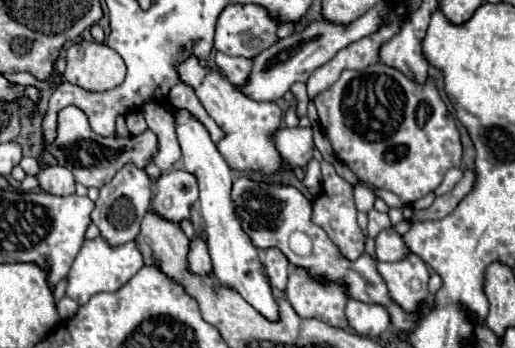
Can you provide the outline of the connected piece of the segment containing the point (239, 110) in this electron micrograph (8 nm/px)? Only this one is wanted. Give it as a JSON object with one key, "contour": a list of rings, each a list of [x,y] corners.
{"contour":[[[188,55],[182,63],[176,65],[178,77],[194,89],[196,97],[204,105],[206,113],[218,123],[220,129],[224,129],[228,135],[218,143],[218,151],[226,159],[226,163],[232,169],[238,171],[262,171],[262,173],[274,173],[284,163],[280,161],[280,153],[274,149],[270,133],[280,127],[280,107],[272,101],[252,101],[250,97],[244,97],[218,69],[212,69],[208,65],[202,65],[196,55]]]}

